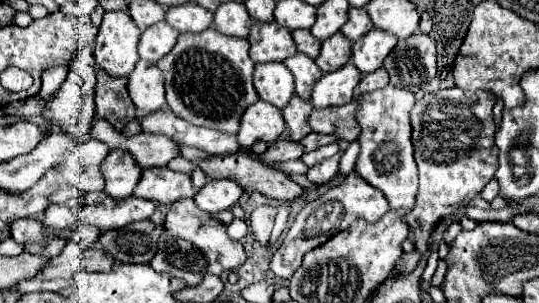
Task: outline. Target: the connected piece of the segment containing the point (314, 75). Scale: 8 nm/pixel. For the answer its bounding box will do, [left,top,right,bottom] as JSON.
[284,53,322,101]

